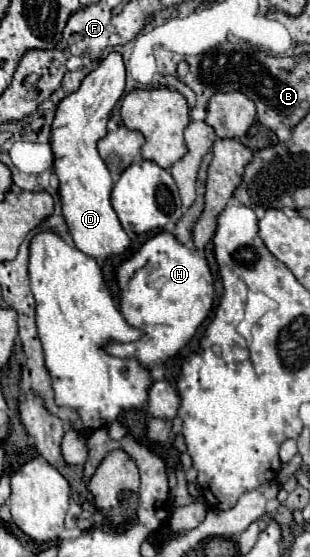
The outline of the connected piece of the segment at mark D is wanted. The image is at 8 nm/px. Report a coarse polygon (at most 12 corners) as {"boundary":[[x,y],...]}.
{"boundary":[[121,53],[59,101],[53,173],[73,243],[121,255],[131,239],[97,153],[125,91]]}

